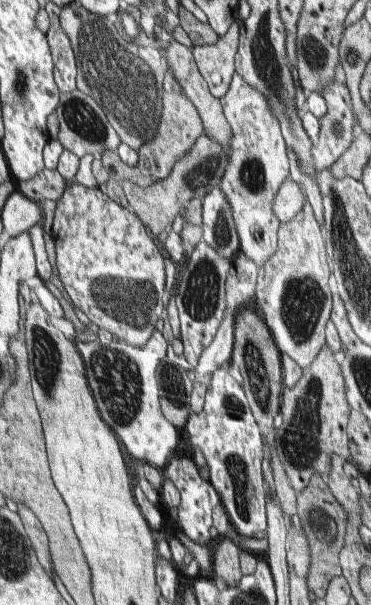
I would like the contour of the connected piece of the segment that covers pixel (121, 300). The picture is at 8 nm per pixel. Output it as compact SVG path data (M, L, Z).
M77 182L66 187L63 196L56 201L56 214L52 224L56 243L56 270L68 296L90 319L93 328L103 328L117 335L130 345L144 346L150 339L154 324L164 312L164 260L156 242L148 236L146 226L136 214L118 206L100 189L86 188Z

